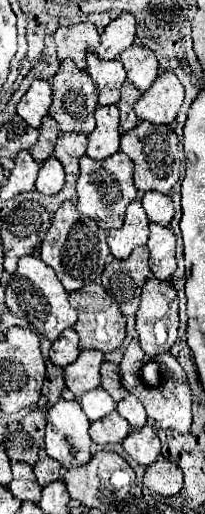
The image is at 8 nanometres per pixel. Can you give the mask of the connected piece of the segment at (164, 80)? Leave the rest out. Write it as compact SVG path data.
M164 71L150 91L142 93L134 111L138 119L150 121L154 125L168 125L176 119L184 101L184 87L174 71Z

